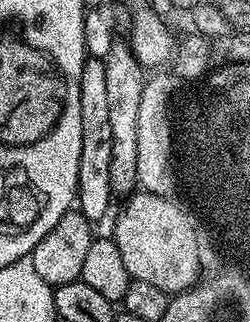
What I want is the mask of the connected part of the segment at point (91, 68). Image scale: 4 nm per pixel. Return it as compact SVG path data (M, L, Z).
M89 59L82 67L82 97L80 98L80 174L78 175L78 195L76 197L77 211L82 212L91 222L102 220L110 208L110 171L112 170L112 122L108 120L108 86L104 86L102 77L104 64L101 59Z

